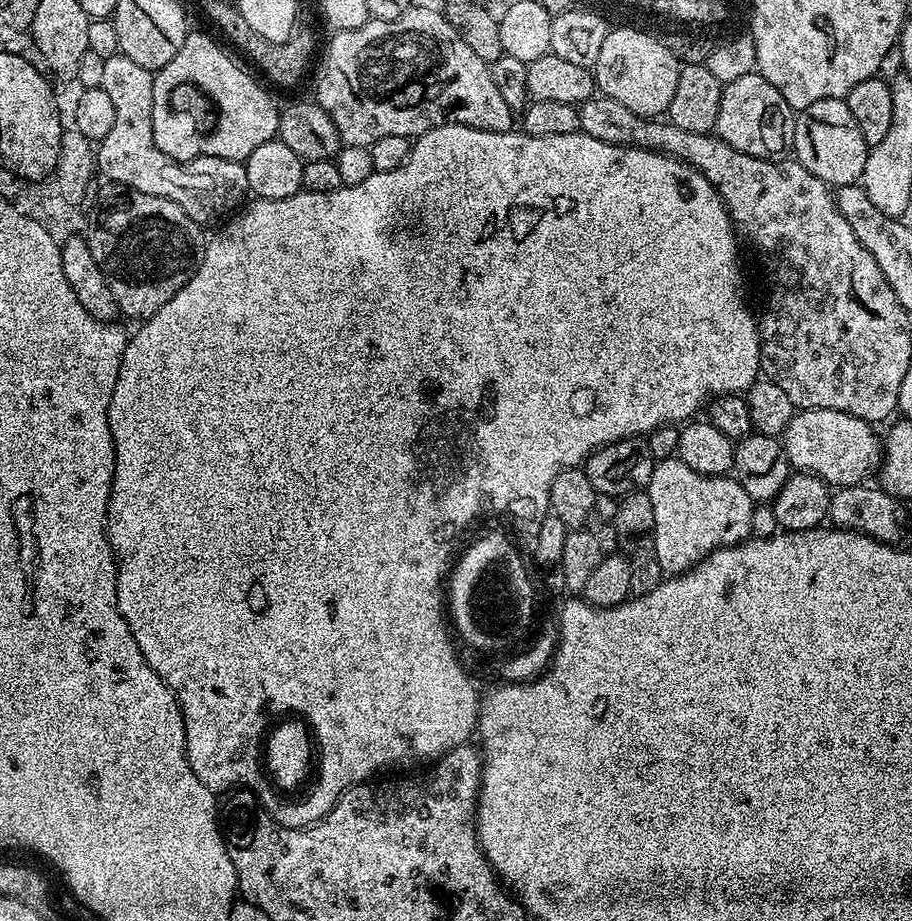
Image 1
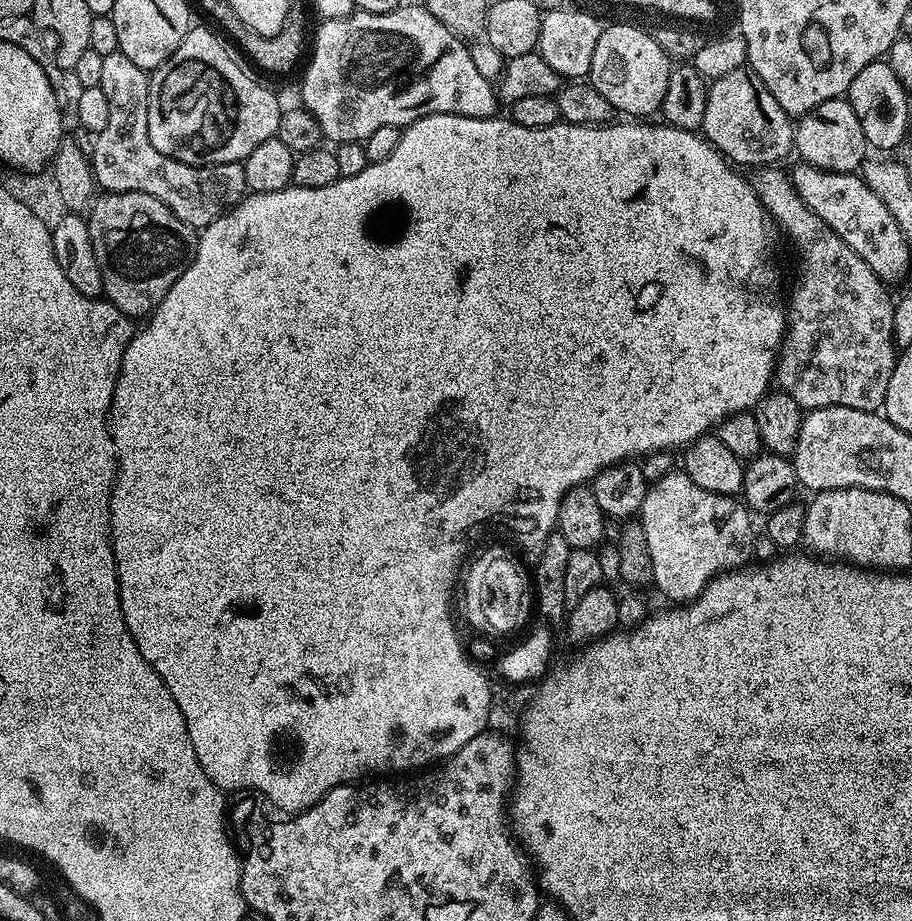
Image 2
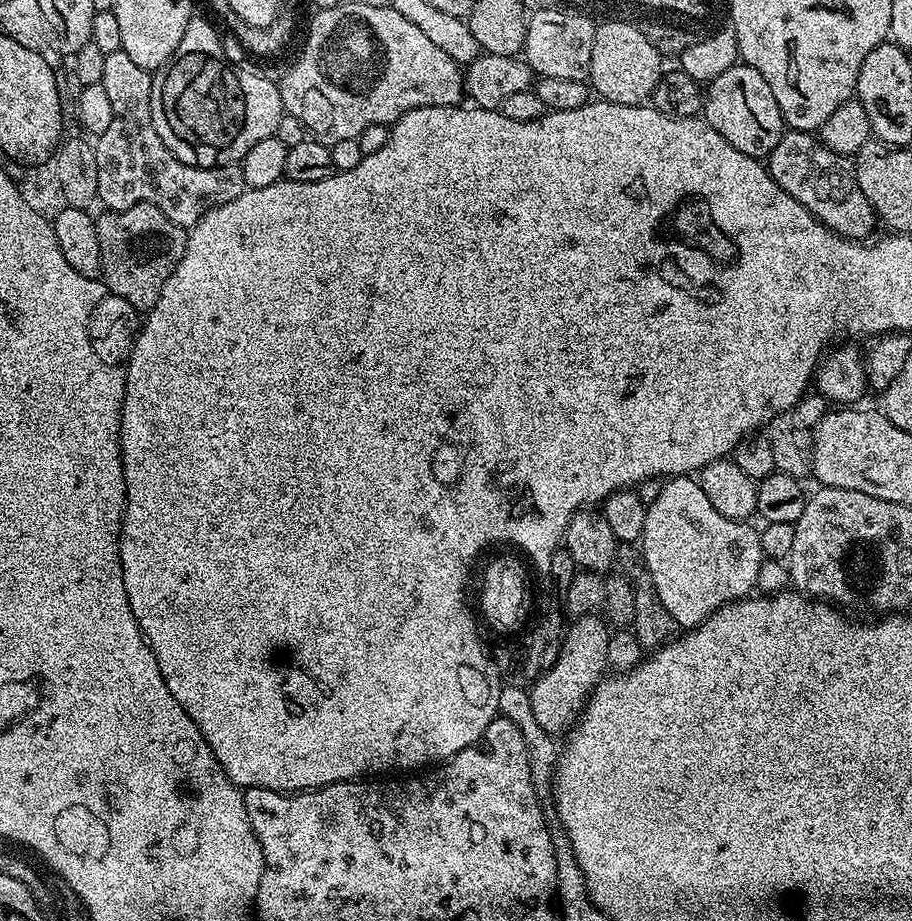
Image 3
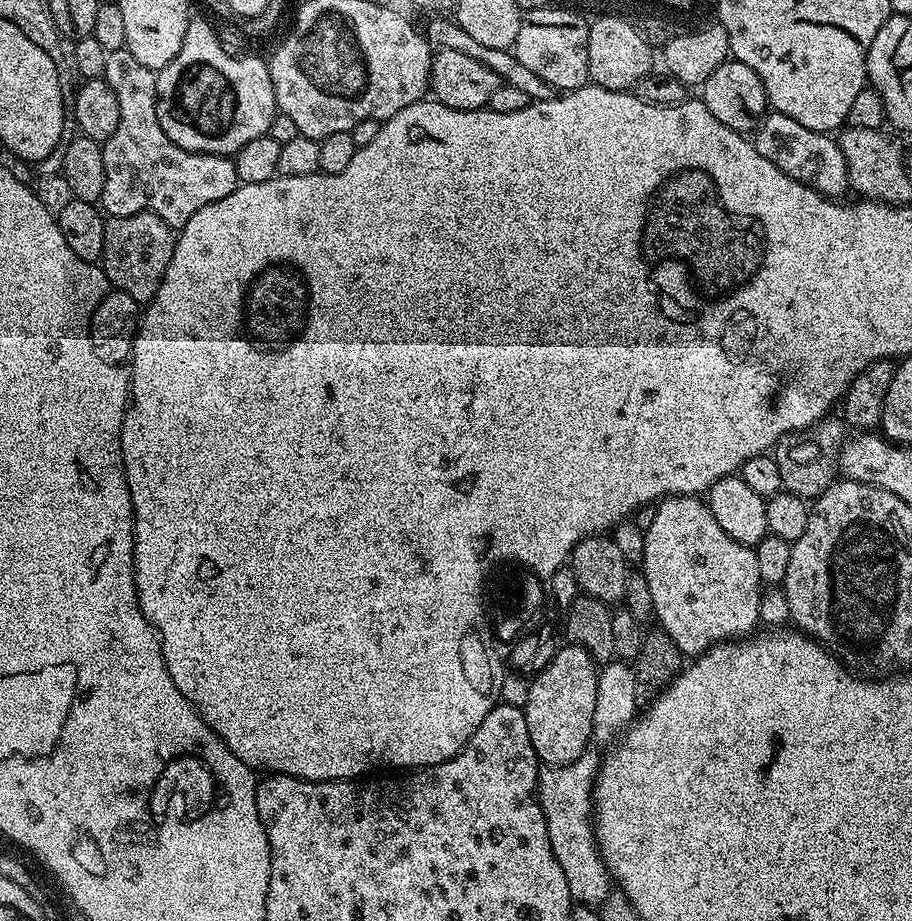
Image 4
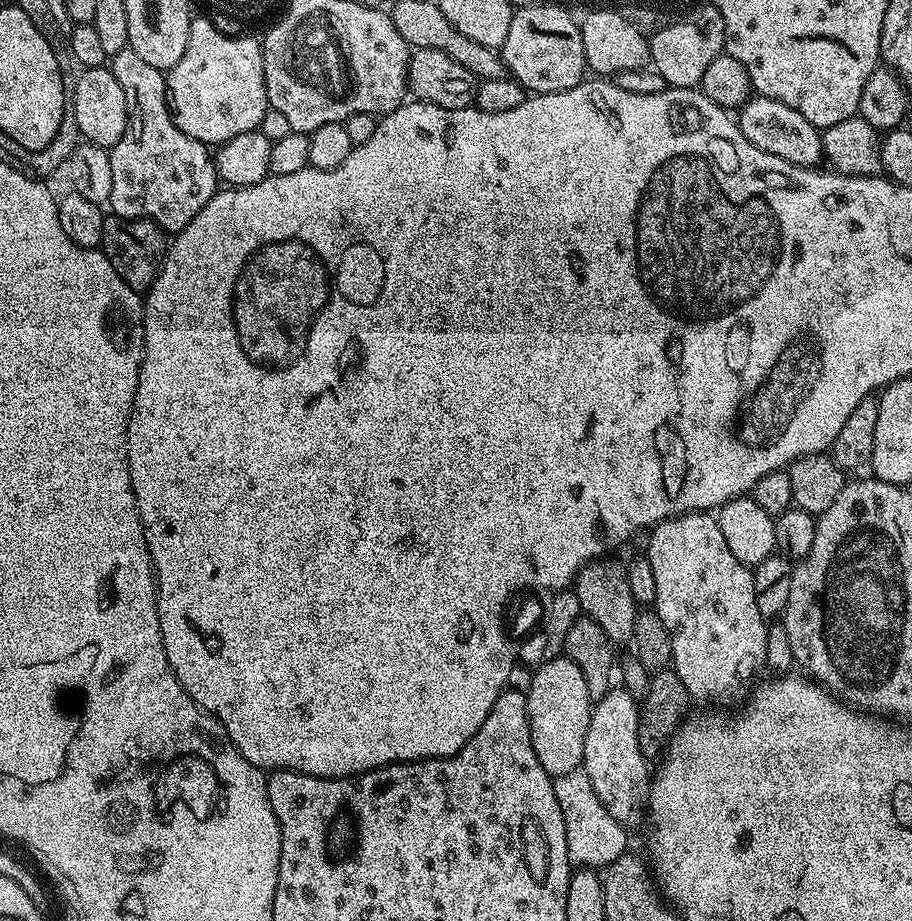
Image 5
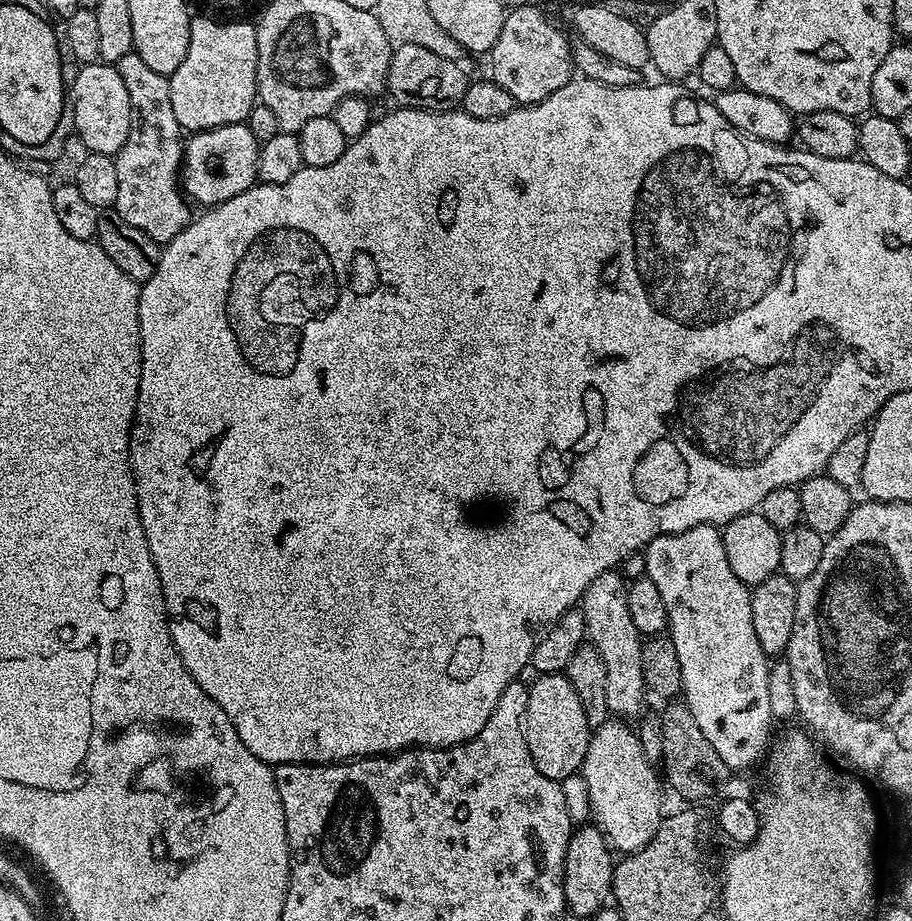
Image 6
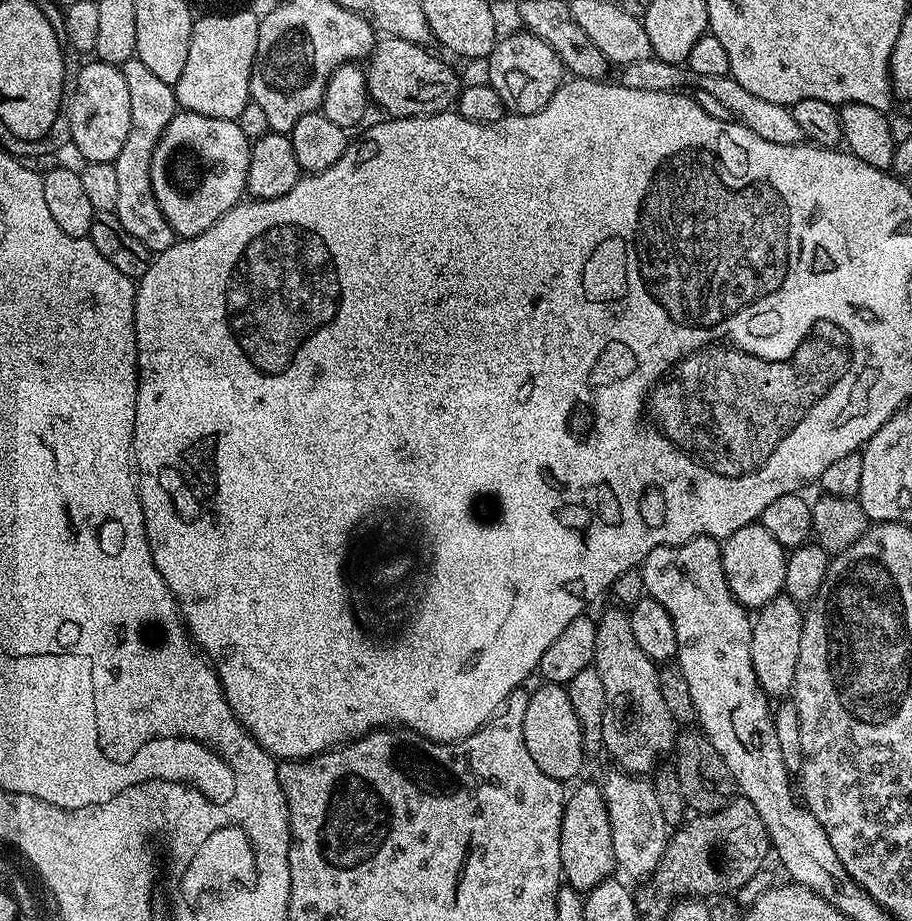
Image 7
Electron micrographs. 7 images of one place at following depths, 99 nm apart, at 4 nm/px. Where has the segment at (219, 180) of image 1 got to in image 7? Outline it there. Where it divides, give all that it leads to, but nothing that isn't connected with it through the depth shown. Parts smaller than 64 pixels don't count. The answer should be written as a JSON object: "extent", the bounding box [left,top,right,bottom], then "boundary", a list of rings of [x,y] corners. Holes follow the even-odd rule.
{"extent":[112,59,178,254],"boundary":[[[138,59],[128,60],[126,63],[119,65],[119,69],[122,78],[126,78],[126,91],[130,93],[130,134],[126,134],[126,143],[122,146],[122,150],[118,150],[118,158],[112,161],[118,178],[118,206],[115,214],[118,222],[122,222],[122,226],[126,226],[128,233],[132,237],[138,238],[138,242],[142,242],[142,246],[146,246],[146,250],[150,250],[153,254],[165,252],[170,250],[170,246],[176,243],[178,237],[176,231],[170,226],[170,222],[166,222],[166,218],[162,214],[162,210],[158,208],[158,202],[154,196],[151,178],[152,155],[158,146],[158,138],[162,138],[166,126],[170,126],[170,122],[177,114],[176,89],[173,85],[162,82],[162,78],[156,77]]]}

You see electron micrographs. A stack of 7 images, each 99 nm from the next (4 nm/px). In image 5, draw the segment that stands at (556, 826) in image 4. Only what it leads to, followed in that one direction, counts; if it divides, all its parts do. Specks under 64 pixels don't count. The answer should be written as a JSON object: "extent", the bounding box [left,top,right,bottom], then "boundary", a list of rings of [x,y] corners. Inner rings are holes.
{"extent":[552,770,629,870],"boundary":[[[582,770],[562,774],[552,781],[554,794],[558,798],[558,806],[562,810],[562,818],[566,822],[566,850],[569,861],[577,869],[603,870],[623,854],[629,851],[628,836],[625,825],[619,824],[602,806],[602,798],[594,792],[594,785]]]}

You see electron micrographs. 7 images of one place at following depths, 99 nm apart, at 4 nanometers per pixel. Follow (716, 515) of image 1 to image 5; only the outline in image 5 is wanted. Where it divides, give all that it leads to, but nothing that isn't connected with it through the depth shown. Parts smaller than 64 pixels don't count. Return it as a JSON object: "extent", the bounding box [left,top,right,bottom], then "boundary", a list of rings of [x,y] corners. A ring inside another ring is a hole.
{"extent":[646,512,769,701],"boundary":[[[688,512],[662,521],[649,531],[646,555],[658,586],[654,609],[669,631],[672,643],[670,664],[686,686],[689,697],[693,701],[739,701],[747,697],[757,679],[755,676],[765,667],[769,621],[758,610],[753,569],[734,558],[730,546],[726,546],[726,538],[722,538],[716,516],[708,512]]]}

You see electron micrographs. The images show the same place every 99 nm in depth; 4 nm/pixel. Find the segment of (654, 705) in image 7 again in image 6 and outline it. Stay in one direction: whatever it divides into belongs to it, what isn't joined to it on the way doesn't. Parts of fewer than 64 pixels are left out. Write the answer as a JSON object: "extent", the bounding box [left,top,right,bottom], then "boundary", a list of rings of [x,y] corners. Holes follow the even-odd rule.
{"extent":[578,571,646,718],"boundary":[[[619,571],[598,574],[590,586],[586,586],[584,597],[578,605],[586,622],[587,639],[602,654],[606,666],[606,702],[608,711],[616,718],[639,717],[645,711],[646,687],[642,674],[642,637],[630,619],[626,603],[628,584]]]}

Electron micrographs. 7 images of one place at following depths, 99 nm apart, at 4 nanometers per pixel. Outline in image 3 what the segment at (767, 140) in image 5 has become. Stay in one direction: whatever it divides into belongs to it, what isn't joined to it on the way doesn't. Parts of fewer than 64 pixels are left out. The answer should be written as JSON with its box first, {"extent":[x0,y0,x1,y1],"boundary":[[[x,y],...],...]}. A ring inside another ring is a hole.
{"extent":[766,131,878,242],"boundary":[[[785,131],[778,146],[774,146],[767,156],[766,167],[783,192],[790,194],[790,198],[798,201],[811,216],[844,239],[864,242],[878,228],[874,206],[870,206],[866,194],[862,194],[862,186],[856,181],[853,161],[830,150],[813,133]]]}

